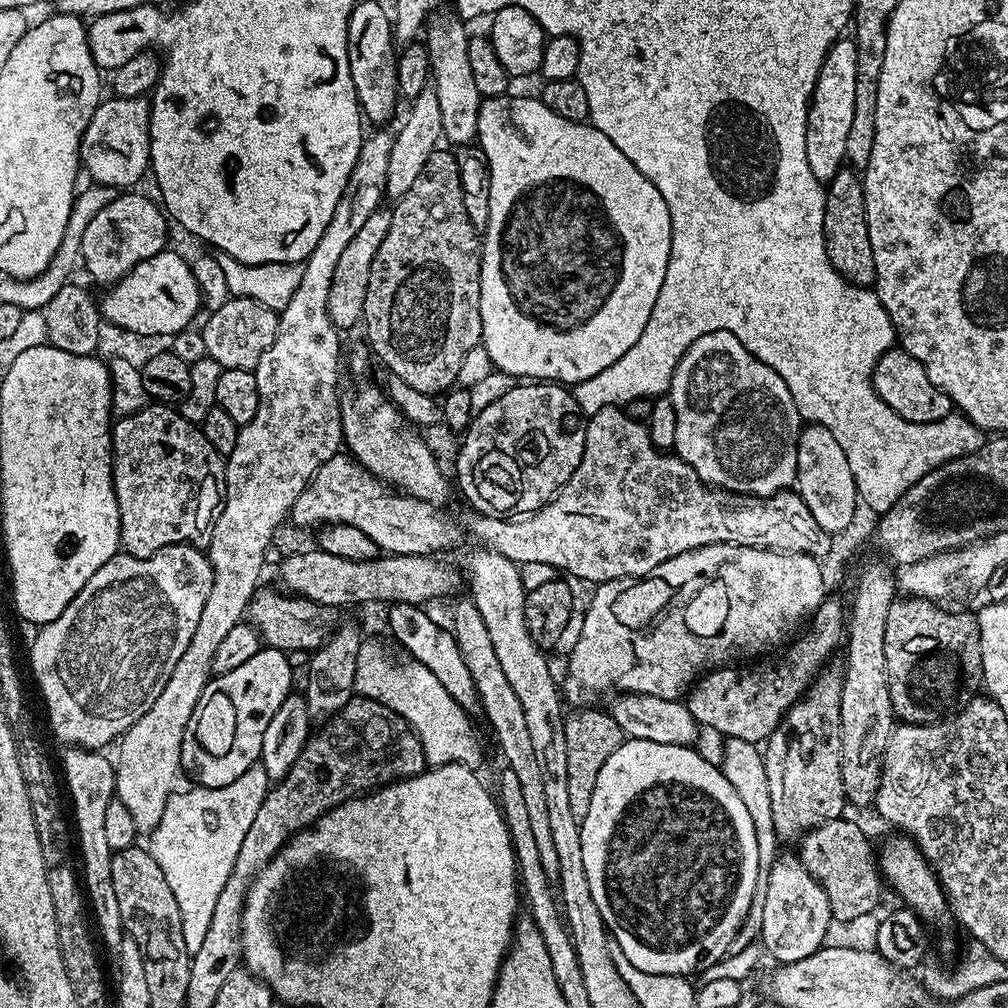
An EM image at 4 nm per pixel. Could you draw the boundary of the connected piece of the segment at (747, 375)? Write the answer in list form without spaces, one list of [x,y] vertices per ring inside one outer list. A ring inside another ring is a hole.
[[[714,330],[710,334],[702,334],[702,338],[698,338],[698,342],[691,344],[680,357],[680,361],[676,363],[670,385],[670,397],[674,406],[674,414],[677,415],[677,430],[674,435],[676,439],[675,455],[683,458],[705,484],[729,494],[740,493],[761,498],[773,496],[776,492],[791,489],[795,485],[796,467],[798,466],[798,438],[802,427],[798,406],[794,406],[794,398],[790,394],[786,382],[782,382],[782,378],[777,372],[770,370],[770,366],[766,366],[758,357],[752,356],[750,350],[746,350],[746,346],[742,346],[742,342],[738,342],[738,338],[734,338],[734,334],[730,334],[726,330]]]

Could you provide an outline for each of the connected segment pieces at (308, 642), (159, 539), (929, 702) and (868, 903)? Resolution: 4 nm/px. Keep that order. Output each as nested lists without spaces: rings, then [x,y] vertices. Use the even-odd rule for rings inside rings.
[[[260,590],[252,597],[250,605],[251,619],[253,620],[260,616],[260,621],[264,621],[264,628],[259,631],[261,641],[267,647],[279,648],[285,654],[304,651],[304,653],[307,653],[309,650],[319,648],[325,640],[331,637],[337,627],[337,609],[325,604],[319,604],[313,600],[307,600],[305,596],[280,592],[264,592],[264,590]]]
[[[159,402],[151,405],[153,408],[144,408],[141,412],[136,412],[133,416],[124,416],[115,421],[112,425],[112,481],[114,482],[114,494],[118,498],[118,514],[120,515],[120,547],[127,555],[136,557],[137,560],[145,560],[147,556],[152,553],[162,550],[171,544],[190,544],[193,546],[207,546],[212,537],[212,522],[216,518],[217,511],[222,503],[222,481],[224,479],[224,465],[226,463],[225,457],[218,454],[218,450],[214,450],[214,446],[210,446],[210,442],[206,442],[203,431],[197,425],[191,424],[186,418],[180,416],[179,411],[175,407],[165,406]]]
[[[909,596],[893,600],[890,614],[886,614],[886,674],[890,682],[890,702],[893,713],[903,723],[939,724],[941,720],[955,716],[981,691],[984,667],[982,666],[982,646],[980,645],[980,621],[975,615],[967,616],[964,612],[947,612],[948,610],[947,607],[933,604],[931,600],[920,600],[917,596]]]
[[[848,819],[827,820],[826,823],[811,828],[798,840],[800,861],[804,863],[808,873],[822,886],[822,890],[826,890],[826,902],[830,902],[833,921],[840,923],[841,920],[844,924],[870,915],[879,906],[880,895],[883,894],[884,888],[886,892],[886,884],[882,879],[877,853],[874,848],[872,852],[872,844],[868,841],[867,834],[854,821]]]

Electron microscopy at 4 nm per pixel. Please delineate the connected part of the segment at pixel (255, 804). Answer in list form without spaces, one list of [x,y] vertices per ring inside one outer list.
[[[257,762],[250,765],[246,774],[234,778],[221,788],[202,788],[192,786],[189,792],[173,791],[166,802],[166,808],[162,810],[162,818],[158,826],[150,834],[150,851],[162,873],[166,876],[174,897],[178,900],[180,916],[182,919],[182,932],[186,950],[189,954],[198,952],[202,946],[206,932],[210,928],[211,915],[214,914],[214,905],[218,902],[218,894],[222,894],[222,887],[230,876],[234,862],[238,858],[238,850],[242,850],[242,838],[249,836],[248,831],[257,823],[256,815],[261,814],[265,807],[264,799],[270,789],[270,781],[264,765]]]

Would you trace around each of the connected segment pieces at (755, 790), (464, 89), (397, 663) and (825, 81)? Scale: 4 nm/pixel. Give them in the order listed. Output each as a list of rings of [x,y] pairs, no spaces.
[[[727,737],[724,742],[724,752],[720,769],[727,781],[730,782],[734,790],[738,790],[738,796],[746,805],[746,810],[750,813],[751,821],[754,822],[755,838],[758,839],[759,868],[758,879],[755,882],[754,897],[751,899],[750,910],[736,932],[736,940],[744,944],[755,943],[759,939],[762,930],[763,911],[766,908],[767,887],[772,875],[770,866],[777,858],[778,837],[774,830],[773,811],[770,807],[769,783],[766,779],[764,757],[761,749],[750,740],[734,739]]]
[[[433,11],[426,23],[426,45],[428,47],[431,75],[438,96],[438,106],[442,109],[443,139],[452,146],[470,144],[477,139],[478,110],[482,99],[478,86],[474,86],[474,74],[470,71],[468,53],[469,29],[464,29],[465,21],[455,11]]]
[[[365,639],[358,654],[356,692],[401,716],[422,742],[424,758],[429,765],[465,764],[467,768],[475,769],[480,760],[480,740],[468,721],[471,720],[469,713],[446,694],[446,686],[442,686],[426,666],[411,658],[403,659],[391,656],[382,645]]]
[[[855,39],[836,40],[822,62],[818,82],[812,91],[806,126],[806,162],[810,162],[814,178],[822,182],[832,180],[834,174],[838,174],[846,164],[846,138],[854,122],[854,73],[857,67]]]

